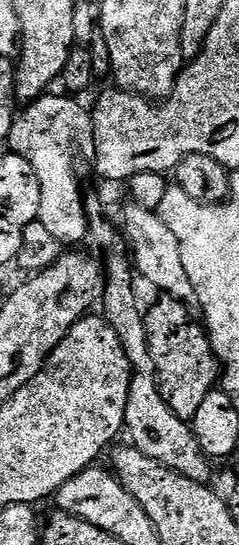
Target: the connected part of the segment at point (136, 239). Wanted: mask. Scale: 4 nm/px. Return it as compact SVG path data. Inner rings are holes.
M132 202L126 204L123 235L131 245L131 259L136 275L140 279L142 276L151 287L158 288L158 293L173 296L176 300L192 301L193 287L183 266L183 250L179 248L179 238L171 234L171 226L163 223L154 209L144 208Z

